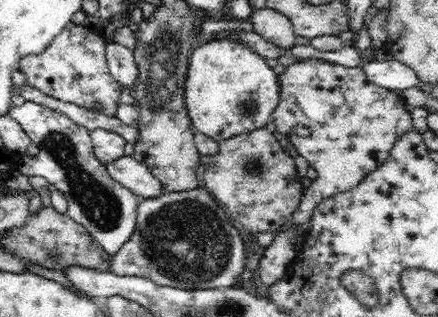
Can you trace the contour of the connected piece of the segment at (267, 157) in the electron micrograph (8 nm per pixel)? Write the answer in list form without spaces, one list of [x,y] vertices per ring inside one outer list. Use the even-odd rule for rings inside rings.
[[[266,126],[246,134],[239,134],[221,142],[218,153],[211,157],[208,166],[200,172],[208,192],[226,208],[233,221],[248,234],[279,231],[283,224],[291,222],[304,194],[302,177],[297,172],[295,160],[284,151],[283,143],[277,141]]]

